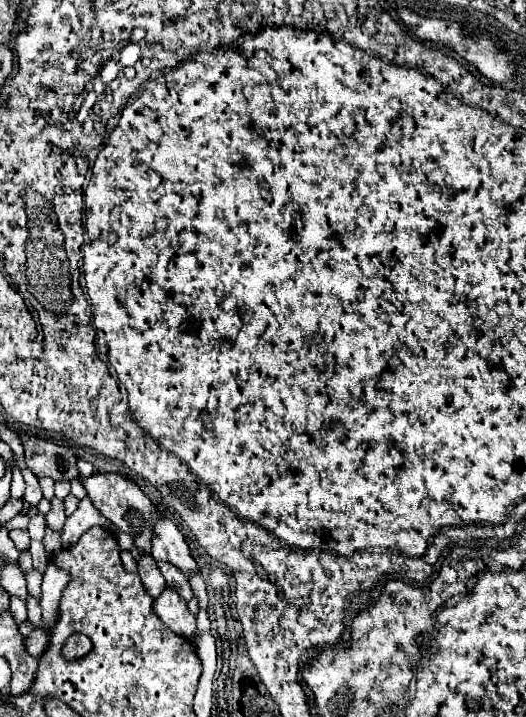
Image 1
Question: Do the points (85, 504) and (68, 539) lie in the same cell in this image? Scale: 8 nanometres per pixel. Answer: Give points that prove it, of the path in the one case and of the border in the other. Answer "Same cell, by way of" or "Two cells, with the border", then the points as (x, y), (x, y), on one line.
Same cell, by way of (73, 521)

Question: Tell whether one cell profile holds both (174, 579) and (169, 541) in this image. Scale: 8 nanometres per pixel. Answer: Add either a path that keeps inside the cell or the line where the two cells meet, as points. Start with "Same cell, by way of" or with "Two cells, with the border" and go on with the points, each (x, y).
Two cells, with the border (157, 562), (164, 561), (167, 563), (171, 563), (171, 565), (177, 566), (177, 569), (181, 570), (181, 573), (188, 578)

